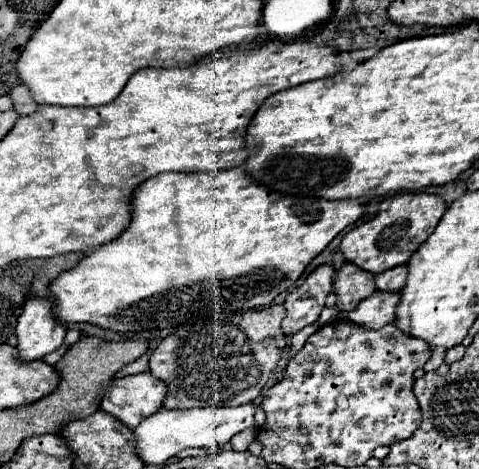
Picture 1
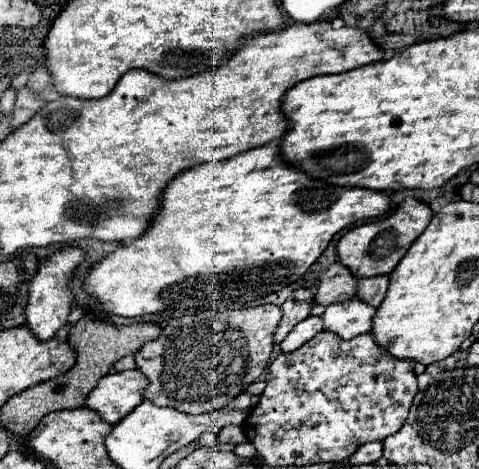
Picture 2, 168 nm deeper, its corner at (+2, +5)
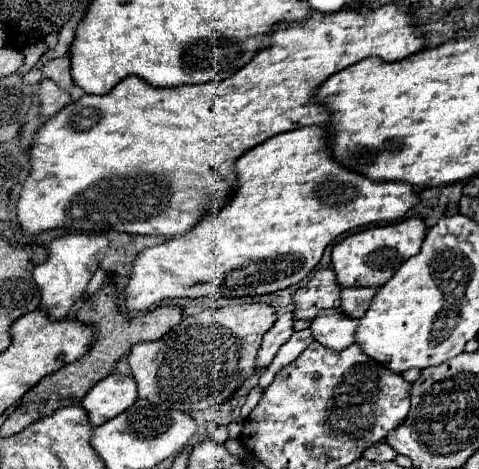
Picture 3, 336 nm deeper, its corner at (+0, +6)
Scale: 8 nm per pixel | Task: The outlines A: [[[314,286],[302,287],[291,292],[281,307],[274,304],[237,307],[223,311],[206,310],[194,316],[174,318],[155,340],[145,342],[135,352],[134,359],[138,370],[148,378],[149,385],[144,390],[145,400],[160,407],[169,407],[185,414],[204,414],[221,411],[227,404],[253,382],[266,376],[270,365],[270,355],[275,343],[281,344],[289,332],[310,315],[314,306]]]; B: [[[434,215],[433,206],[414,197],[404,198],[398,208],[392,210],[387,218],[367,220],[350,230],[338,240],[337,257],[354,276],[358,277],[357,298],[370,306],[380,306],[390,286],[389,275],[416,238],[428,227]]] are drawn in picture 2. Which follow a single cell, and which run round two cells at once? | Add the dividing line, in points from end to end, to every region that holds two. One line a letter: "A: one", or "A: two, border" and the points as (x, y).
A: two, border (281, 307), (282, 314), (273, 333), (273, 340), (275, 342)
B: two, border (388, 275), (374, 275), (359, 279)

